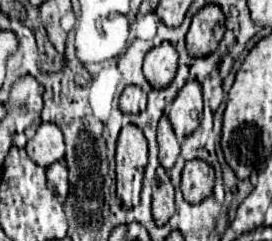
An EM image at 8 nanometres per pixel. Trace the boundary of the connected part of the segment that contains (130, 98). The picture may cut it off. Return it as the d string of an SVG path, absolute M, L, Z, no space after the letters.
M128 85L120 95L120 109L124 113L140 113L146 109L146 93L138 85Z

